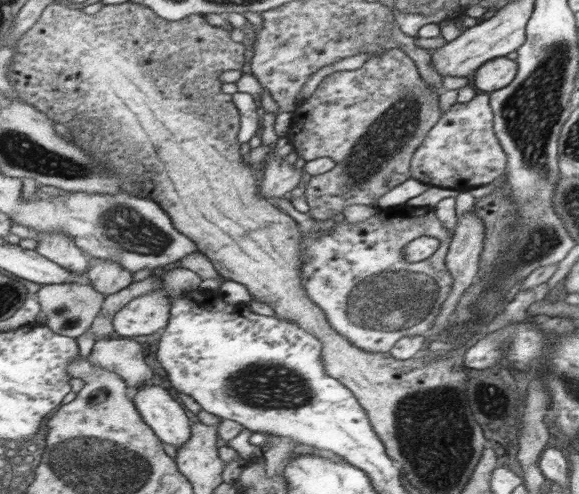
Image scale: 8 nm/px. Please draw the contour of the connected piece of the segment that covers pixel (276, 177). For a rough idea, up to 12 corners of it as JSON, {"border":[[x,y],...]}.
{"border":[[281,136],[275,159],[264,170],[265,198],[283,197],[306,172],[284,157],[291,149]]}

